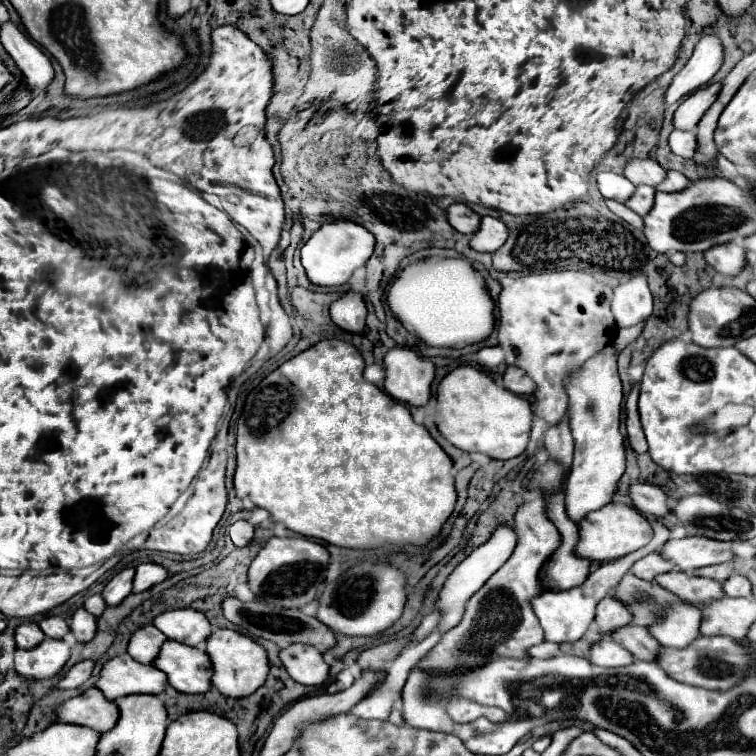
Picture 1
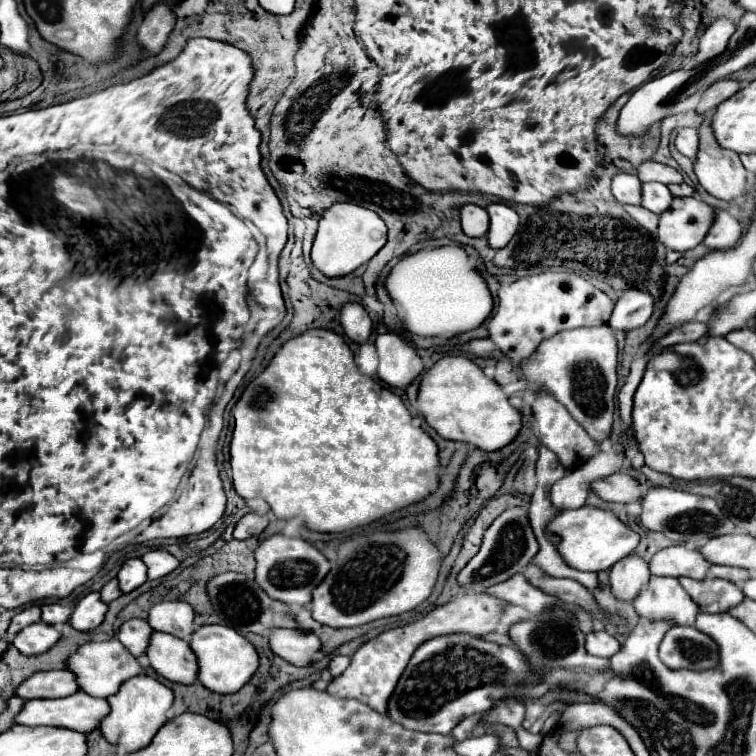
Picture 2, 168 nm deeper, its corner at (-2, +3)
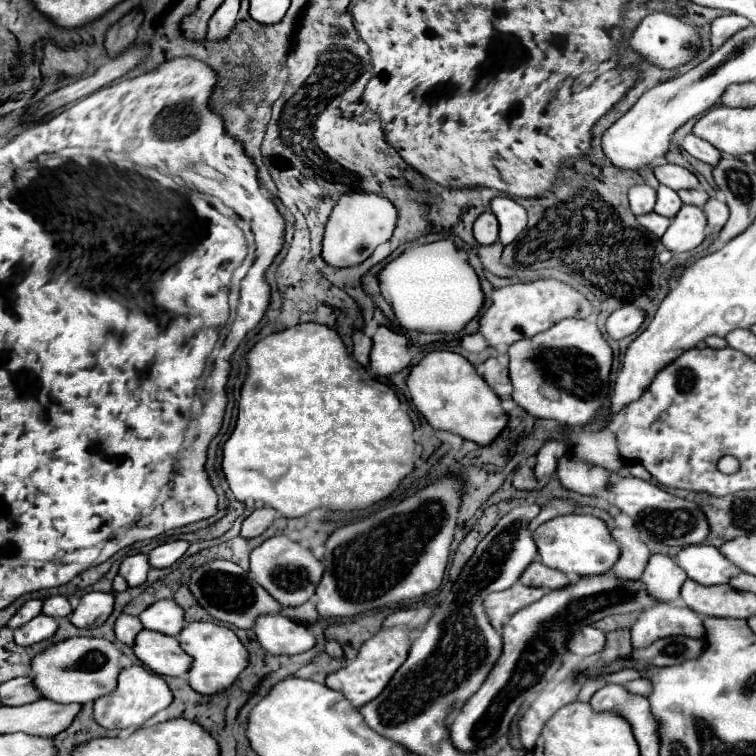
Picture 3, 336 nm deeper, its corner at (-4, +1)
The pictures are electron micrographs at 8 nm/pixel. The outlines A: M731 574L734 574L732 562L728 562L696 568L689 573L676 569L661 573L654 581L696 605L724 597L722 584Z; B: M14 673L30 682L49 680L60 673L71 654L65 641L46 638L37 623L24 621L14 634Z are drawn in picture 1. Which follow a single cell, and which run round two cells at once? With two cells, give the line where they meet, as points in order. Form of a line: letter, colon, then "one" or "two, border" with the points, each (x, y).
A: two, border (689, 572), (693, 575), (707, 576), (722, 583)
B: two, border (45, 637), (33, 648), (16, 649)

